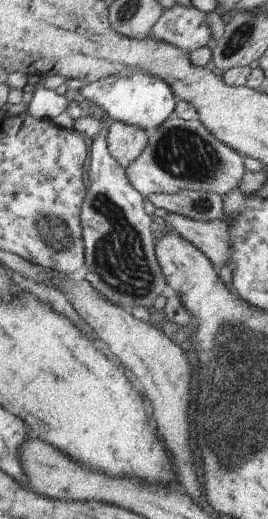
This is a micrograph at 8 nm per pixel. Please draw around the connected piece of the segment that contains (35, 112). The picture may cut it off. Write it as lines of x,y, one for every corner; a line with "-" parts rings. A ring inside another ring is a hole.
29,77
29,82
36,84
38,87
32,96
27,99
28,106
25,113
35,119
54,120
54,118
58,118
60,114
67,112
71,102
68,102
68,98
64,98
64,95
56,94
54,90
46,90
46,88
40,84
40,78
42,77

